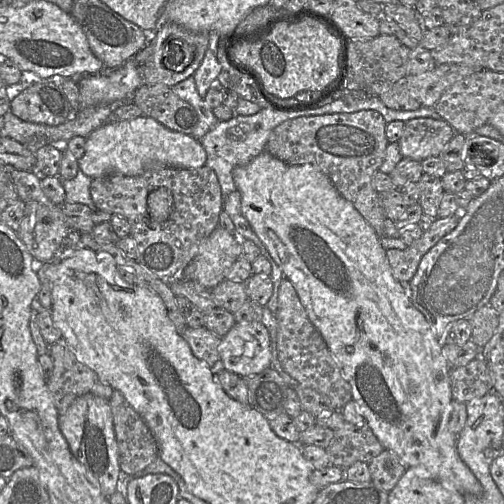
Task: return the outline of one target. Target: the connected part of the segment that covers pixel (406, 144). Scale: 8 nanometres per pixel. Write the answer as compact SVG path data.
M414 118L405 122L403 135L398 141L402 157L423 161L440 156L456 131L444 119Z

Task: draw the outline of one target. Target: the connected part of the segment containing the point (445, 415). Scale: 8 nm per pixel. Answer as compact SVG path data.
M267 150L256 156L246 165L238 166L233 171L233 178L237 190L241 194L242 212L255 230L259 239L264 243L269 253L282 270L284 277L289 279L303 304L306 313L324 339L333 355L343 378L350 384L352 399L357 404L359 413L365 423L372 430L384 449L394 452L403 466L412 468L420 477L432 478L446 487L462 494L480 495L483 491L480 482L462 461L457 452L457 436L448 429L448 422L452 411L452 393L450 380L450 365L443 355L442 346L430 324L423 314L413 305L410 297L411 290L408 283L400 283L393 276L386 257L386 250L380 243L375 230L363 218L353 204L337 191L330 179L318 168L310 164L290 164L270 154Z

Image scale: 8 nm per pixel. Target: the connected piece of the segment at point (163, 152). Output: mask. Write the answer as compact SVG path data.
M145 115L106 122L86 138L85 153L78 160L79 169L91 179L107 174L138 176L151 168L200 168L206 165L207 153L200 140L192 135L168 129Z

